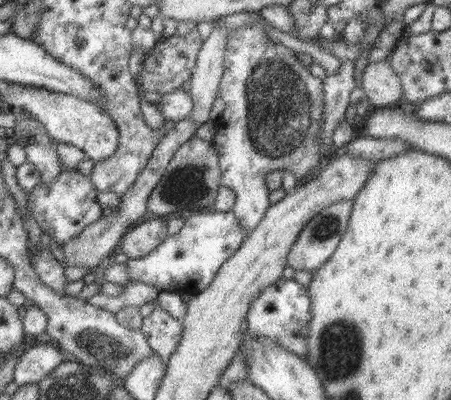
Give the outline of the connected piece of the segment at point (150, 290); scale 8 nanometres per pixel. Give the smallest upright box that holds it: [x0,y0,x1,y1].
[84,281,158,315]

